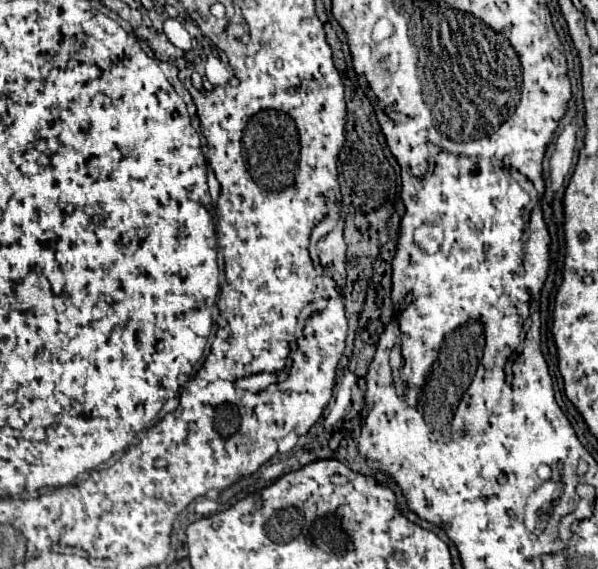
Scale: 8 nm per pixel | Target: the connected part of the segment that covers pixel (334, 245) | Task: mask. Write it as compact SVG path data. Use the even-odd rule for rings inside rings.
M343 219L337 221L335 229L325 235L323 239L317 241L317 249L319 251L320 263L327 268L332 265L333 270L340 274L346 273L346 243L344 241L344 227Z

